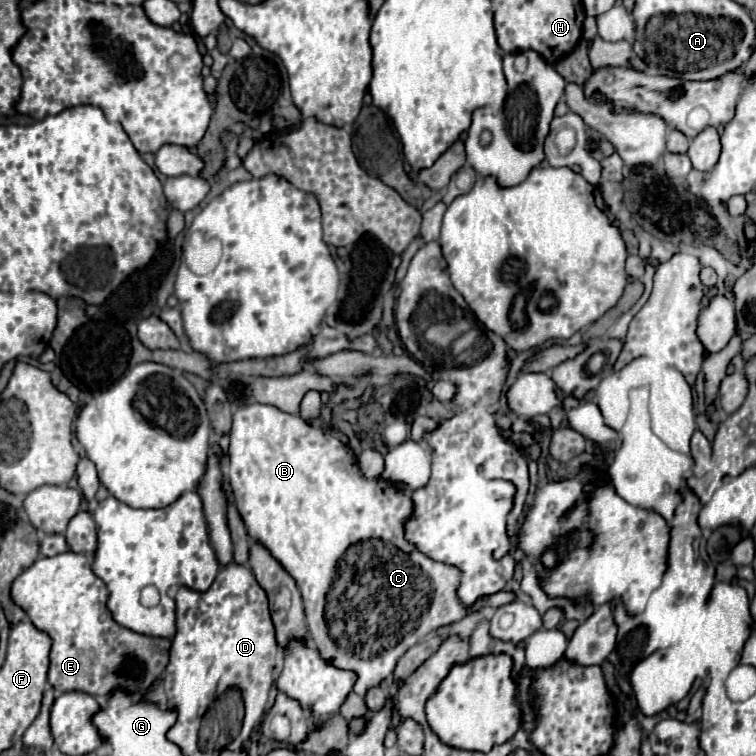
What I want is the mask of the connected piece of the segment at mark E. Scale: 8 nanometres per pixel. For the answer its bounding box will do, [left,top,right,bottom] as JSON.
[12,550,172,702]

